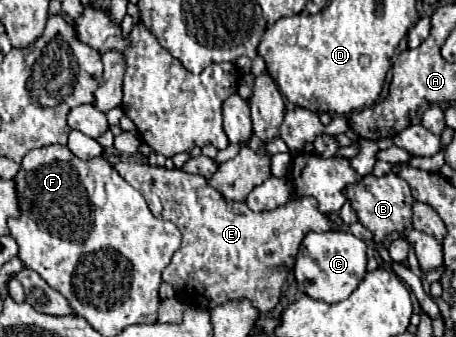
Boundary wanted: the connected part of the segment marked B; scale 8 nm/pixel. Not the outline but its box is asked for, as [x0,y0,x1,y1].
[344,174,414,248]

